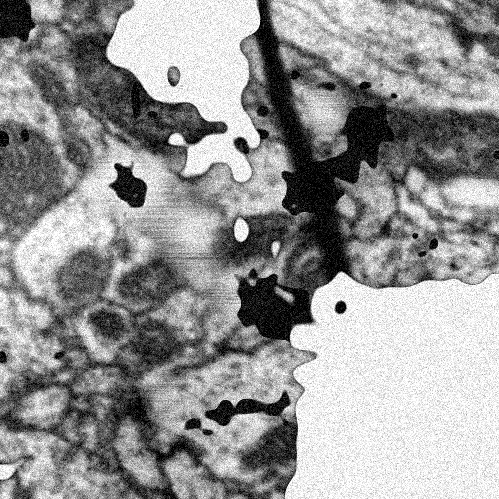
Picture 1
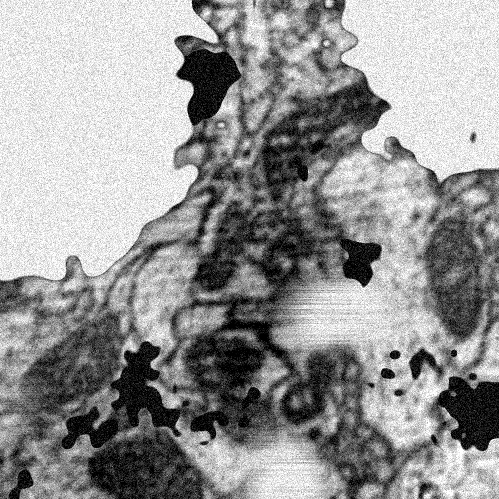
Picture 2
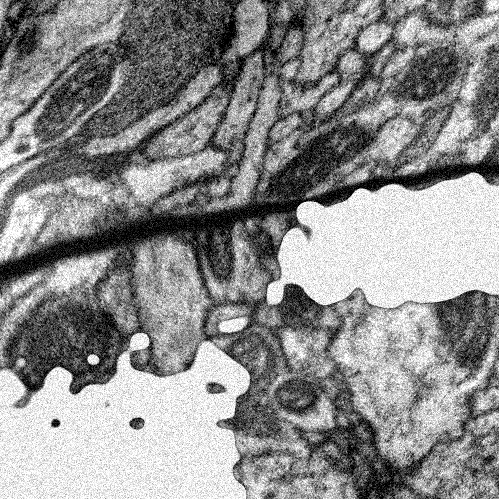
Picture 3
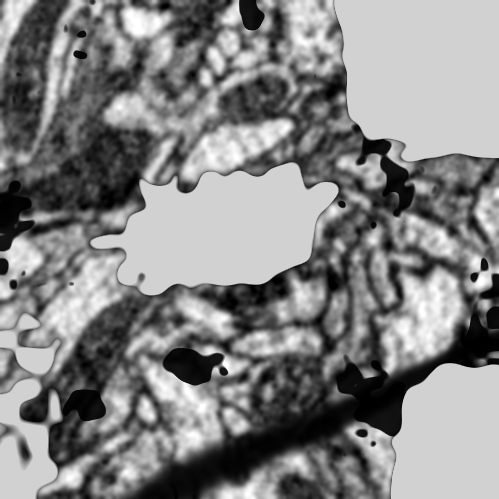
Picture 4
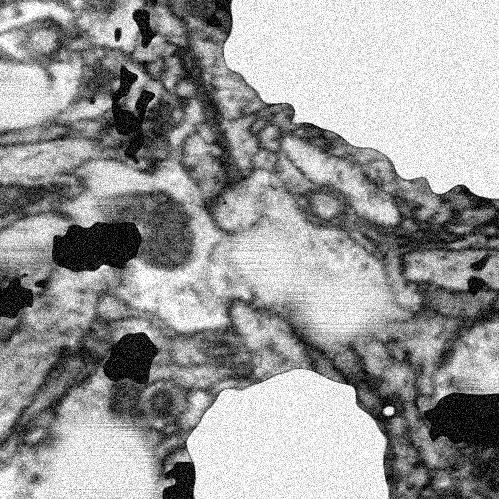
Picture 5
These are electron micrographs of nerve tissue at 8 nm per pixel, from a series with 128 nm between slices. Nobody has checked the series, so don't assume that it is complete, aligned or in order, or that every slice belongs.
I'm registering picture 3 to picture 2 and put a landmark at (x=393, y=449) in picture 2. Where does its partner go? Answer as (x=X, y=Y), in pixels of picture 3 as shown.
(x=394, y=438)

